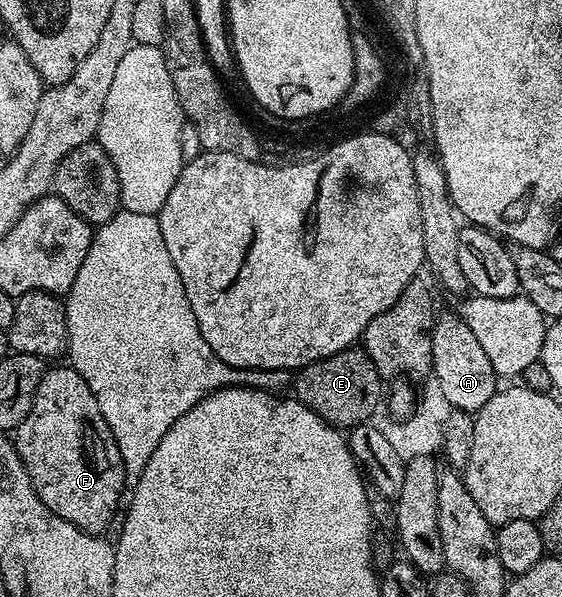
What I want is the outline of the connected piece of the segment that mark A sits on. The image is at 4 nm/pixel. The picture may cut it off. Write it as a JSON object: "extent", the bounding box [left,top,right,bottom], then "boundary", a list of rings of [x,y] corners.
{"extent":[431,311,497,413],"boundary":[[[440,311],[435,317],[431,331],[433,354],[431,355],[431,372],[437,377],[446,401],[457,411],[477,413],[497,390],[497,377],[485,350],[477,342],[473,330],[469,330],[462,315]]]}

